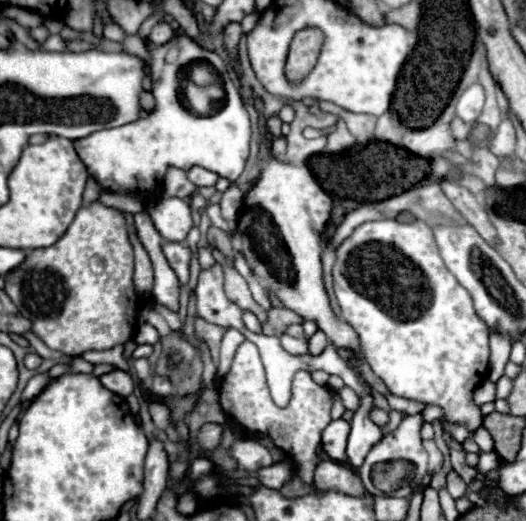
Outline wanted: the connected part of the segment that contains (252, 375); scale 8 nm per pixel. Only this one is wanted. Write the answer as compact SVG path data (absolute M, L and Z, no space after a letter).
M242 342L230 372L222 378L220 384L220 406L224 414L232 416L238 424L252 432L262 432L272 438L272 442L282 448L288 456L294 458L296 474L302 482L312 484L314 480L314 468L318 464L318 446L320 446L320 434L330 424L330 408L334 402L334 392L326 386L318 386L308 372L300 370L294 376L292 382L292 398L286 408L278 408L270 396L264 366L258 354L256 344Z

